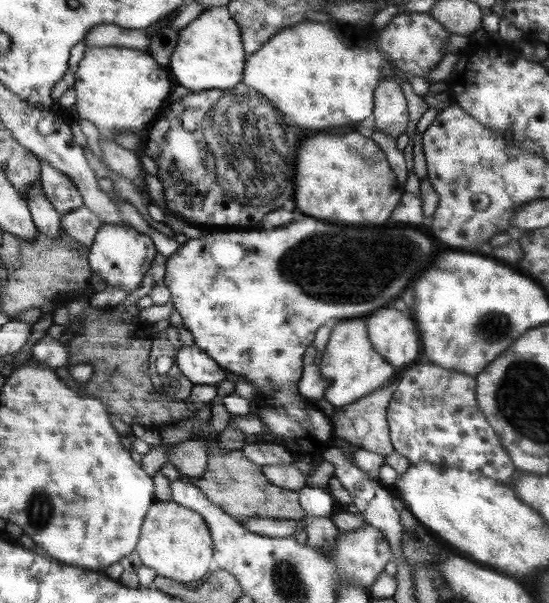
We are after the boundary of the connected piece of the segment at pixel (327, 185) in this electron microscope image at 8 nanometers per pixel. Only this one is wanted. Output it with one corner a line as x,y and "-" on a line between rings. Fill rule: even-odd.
356,129
346,135
318,135
306,139
298,149
296,171
298,209
304,216
340,226
366,228
386,223
406,191
406,182
399,182
381,147
-
361,155
371,155
372,162
366,162

